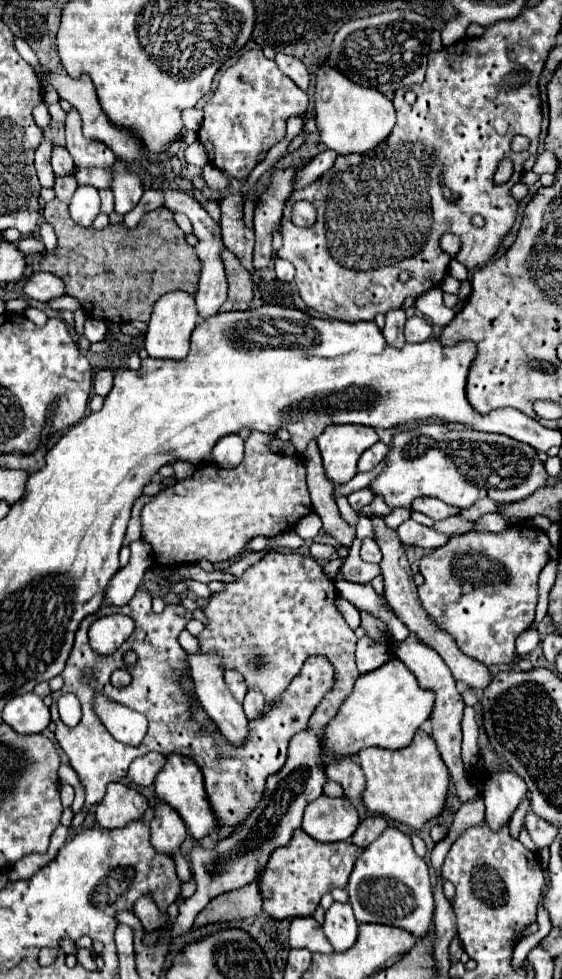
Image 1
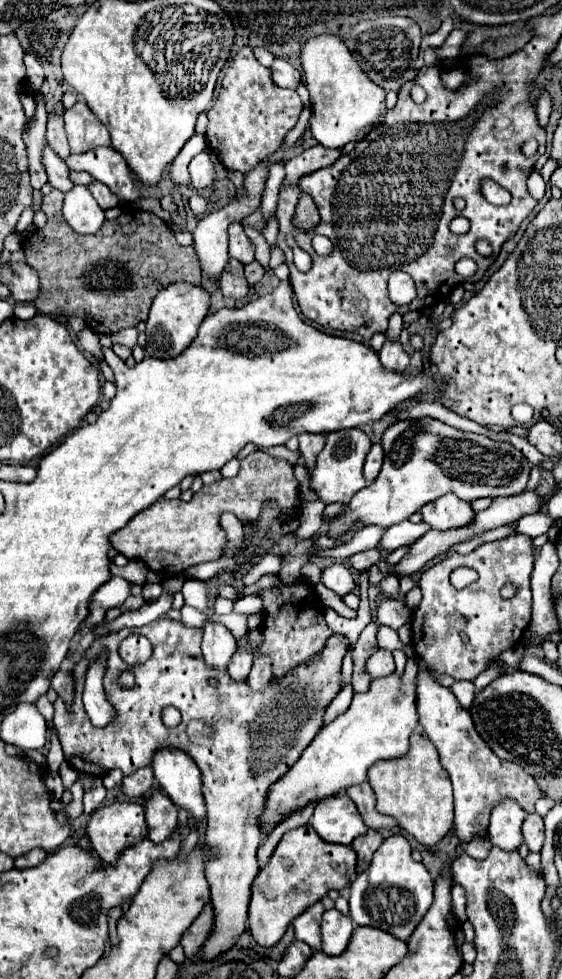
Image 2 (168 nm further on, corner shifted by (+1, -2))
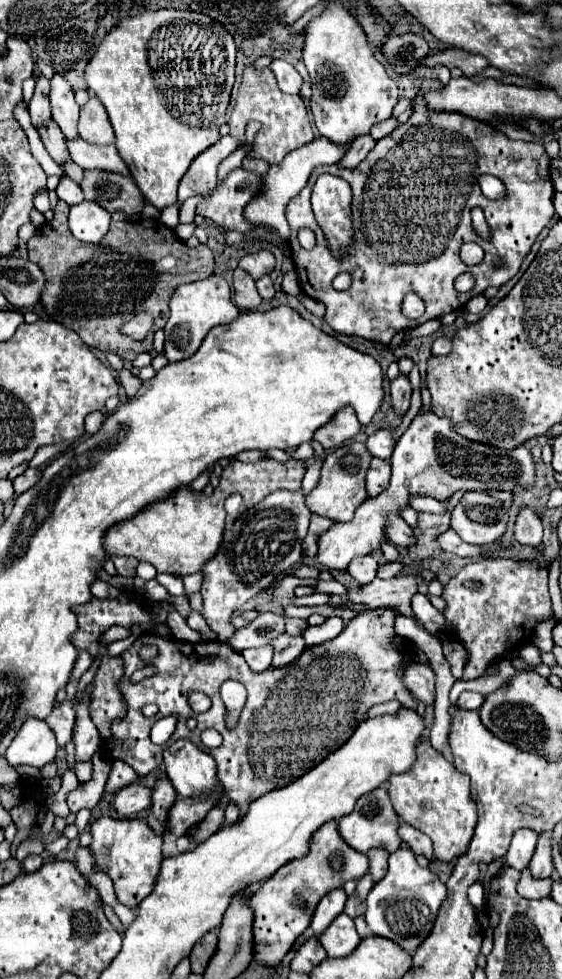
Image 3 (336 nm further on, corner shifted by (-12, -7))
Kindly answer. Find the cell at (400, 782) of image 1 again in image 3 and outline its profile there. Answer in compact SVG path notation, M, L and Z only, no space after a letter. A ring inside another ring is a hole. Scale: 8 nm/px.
M429 741L417 745L417 759L409 771L389 779L389 797L397 815L405 823L411 823L415 829L431 837L439 861L449 863L467 853L477 823L475 801L469 793L469 777L459 773L453 763L431 747Z

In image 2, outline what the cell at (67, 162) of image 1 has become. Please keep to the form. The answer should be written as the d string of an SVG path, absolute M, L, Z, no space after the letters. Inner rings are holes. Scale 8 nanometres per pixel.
M50 114L50 118L48 118L48 134L46 134L46 140L48 140L48 146L50 146L62 160L70 154L68 140L66 140L66 134L64 134L64 124L62 124L62 118L60 118L60 116Z

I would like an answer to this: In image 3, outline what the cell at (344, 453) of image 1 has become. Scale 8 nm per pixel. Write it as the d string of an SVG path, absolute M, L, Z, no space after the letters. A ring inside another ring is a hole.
M349 443L345 447L339 447L339 449L331 451L327 455L327 459L323 461L319 483L305 497L305 503L307 503L309 511L315 513L315 515L321 515L321 517L327 517L327 519L331 519L335 523L351 521L357 505L361 505L361 501L367 499L367 493L365 493L365 473L369 469L371 459L373 457L365 449L365 443Z

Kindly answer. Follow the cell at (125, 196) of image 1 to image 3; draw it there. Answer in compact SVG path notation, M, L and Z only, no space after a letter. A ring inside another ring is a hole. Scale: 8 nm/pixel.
M77 137L77 139L67 141L67 149L69 149L71 159L83 169L103 169L103 171L111 169L111 171L129 175L115 145L93 145Z

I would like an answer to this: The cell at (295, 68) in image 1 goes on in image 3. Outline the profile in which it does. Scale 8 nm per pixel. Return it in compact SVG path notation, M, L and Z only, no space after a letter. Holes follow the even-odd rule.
M275 59L275 61L271 61L269 69L273 71L273 75L277 79L277 85L279 85L279 89L283 93L289 93L289 95L299 93L299 87L303 83L303 77L295 71L295 67L291 63L281 61L281 59Z

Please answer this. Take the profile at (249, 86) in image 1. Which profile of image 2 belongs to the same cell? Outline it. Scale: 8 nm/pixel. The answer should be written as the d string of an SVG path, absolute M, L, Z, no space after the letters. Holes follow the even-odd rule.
M244 46L226 70L220 94L208 110L208 148L220 158L226 170L246 174L280 148L286 132L296 126L302 108L296 90L276 86L272 72L254 58L250 46Z

